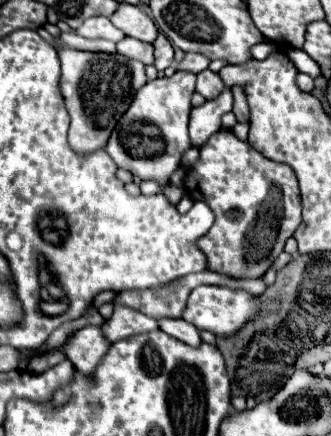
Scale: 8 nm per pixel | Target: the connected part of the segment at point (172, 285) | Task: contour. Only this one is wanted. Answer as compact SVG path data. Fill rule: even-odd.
M204 270L204 272L198 272L198 274L182 276L180 280L162 284L162 286L158 286L158 288L122 291L116 295L116 298L112 303L114 304L116 301L120 301L121 304L126 306L138 308L140 312L144 312L144 314L148 314L148 316L152 316L152 318L156 318L156 320L158 320L158 318L180 318L180 316L182 316L182 308L184 308L184 304L186 304L186 298L188 298L190 292L192 292L196 286L200 286L200 284L226 286L226 288L232 288L232 284L244 284L244 286L246 286L246 292L250 292L252 296L260 296L260 294L266 290L262 278L260 278L260 280L232 280L232 278L224 276L224 274L216 274L216 272L208 272L208 270Z

